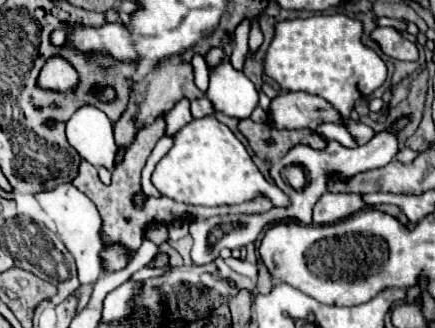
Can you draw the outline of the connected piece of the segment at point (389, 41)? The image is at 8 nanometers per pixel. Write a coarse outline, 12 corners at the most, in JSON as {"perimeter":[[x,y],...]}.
{"perimeter":[[377,26],[371,40],[395,60],[417,60],[417,46],[395,28]]}

